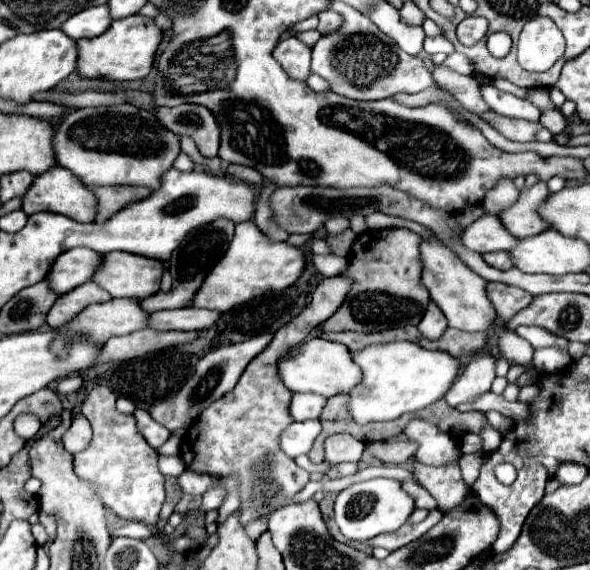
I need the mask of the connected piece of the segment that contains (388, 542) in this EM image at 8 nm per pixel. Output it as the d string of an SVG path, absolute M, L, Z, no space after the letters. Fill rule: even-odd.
M433 509L433 511L429 511L429 515L427 515L425 521L421 521L421 523L417 523L417 525L405 523L403 527L399 527L399 529L393 531L393 533L383 533L383 535L377 535L377 537L365 541L365 545L367 545L367 547L385 547L385 549L389 549L389 551L401 549L401 547L409 545L411 541L419 539L423 533L427 533L441 517L443 517L443 513L441 513L439 509Z

